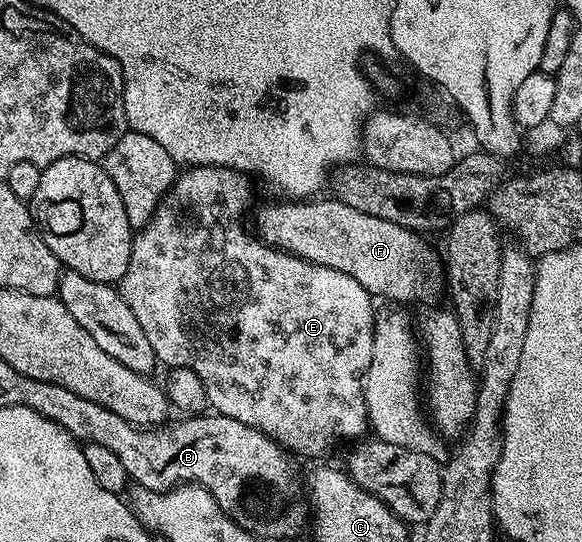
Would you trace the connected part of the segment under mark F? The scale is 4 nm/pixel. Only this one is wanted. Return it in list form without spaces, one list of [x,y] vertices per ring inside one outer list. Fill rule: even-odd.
[[[314,198],[309,202],[282,202],[286,204],[266,204],[254,216],[254,228],[259,240],[278,248],[282,252],[290,252],[320,266],[328,266],[332,270],[340,270],[344,274],[354,276],[364,290],[370,292],[371,297],[387,296],[390,300],[416,300],[423,292],[430,296],[437,290],[434,276],[426,272],[426,264],[434,256],[430,248],[421,240],[423,238],[417,231],[402,228],[392,222],[382,221],[372,217],[355,207],[346,206],[344,202],[328,198]]]

